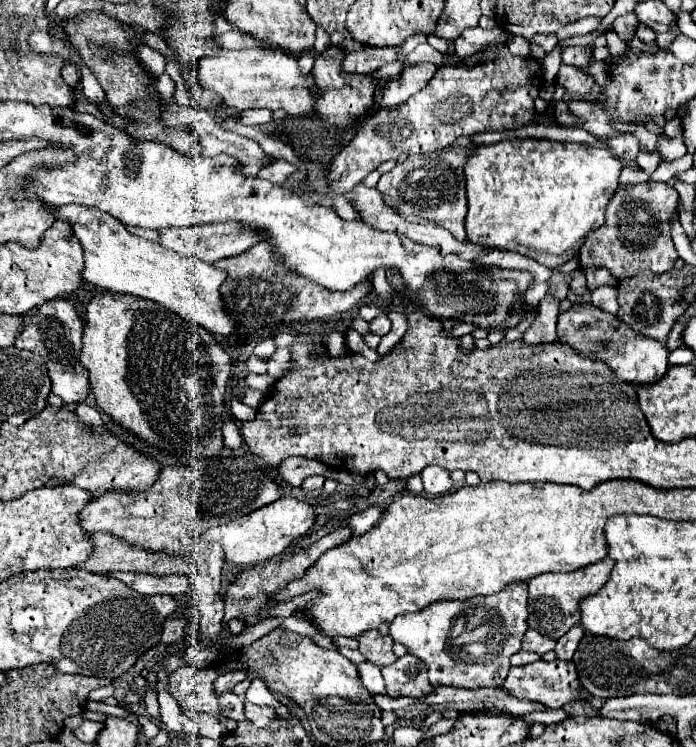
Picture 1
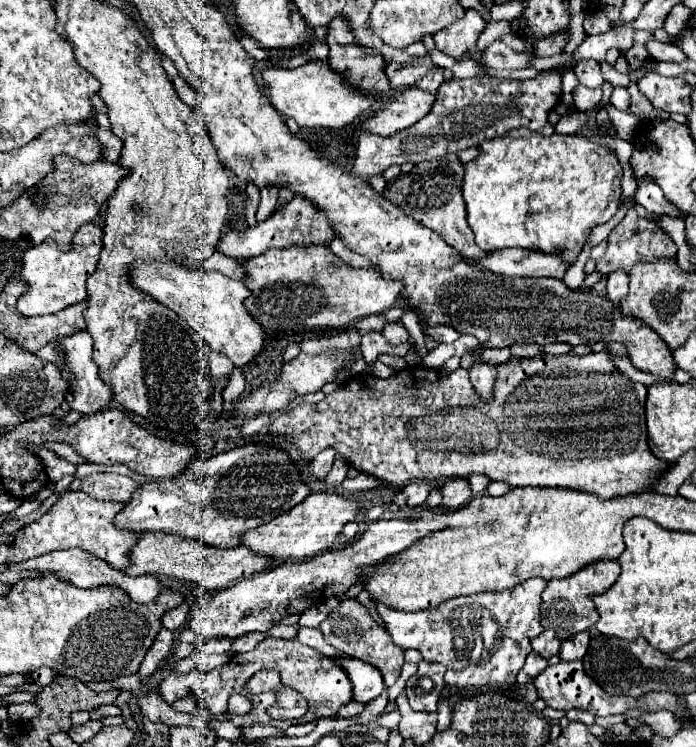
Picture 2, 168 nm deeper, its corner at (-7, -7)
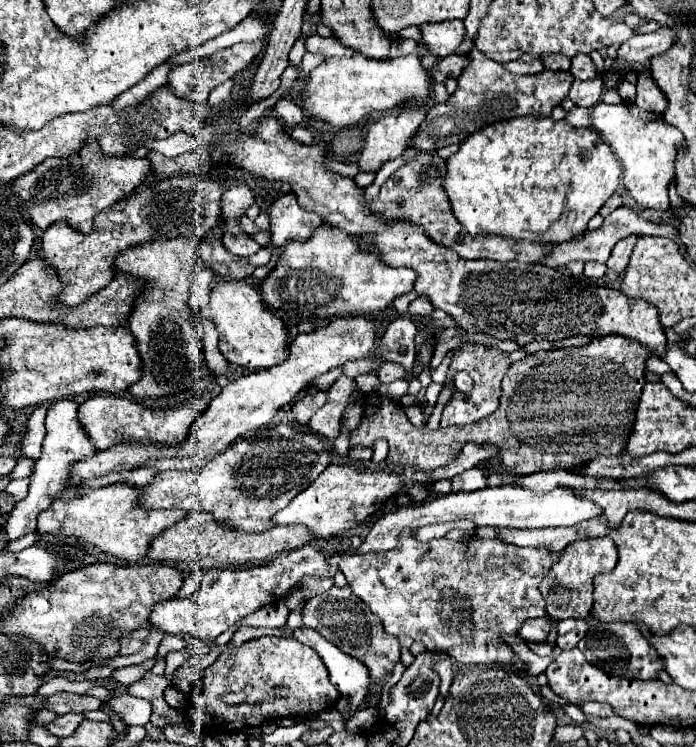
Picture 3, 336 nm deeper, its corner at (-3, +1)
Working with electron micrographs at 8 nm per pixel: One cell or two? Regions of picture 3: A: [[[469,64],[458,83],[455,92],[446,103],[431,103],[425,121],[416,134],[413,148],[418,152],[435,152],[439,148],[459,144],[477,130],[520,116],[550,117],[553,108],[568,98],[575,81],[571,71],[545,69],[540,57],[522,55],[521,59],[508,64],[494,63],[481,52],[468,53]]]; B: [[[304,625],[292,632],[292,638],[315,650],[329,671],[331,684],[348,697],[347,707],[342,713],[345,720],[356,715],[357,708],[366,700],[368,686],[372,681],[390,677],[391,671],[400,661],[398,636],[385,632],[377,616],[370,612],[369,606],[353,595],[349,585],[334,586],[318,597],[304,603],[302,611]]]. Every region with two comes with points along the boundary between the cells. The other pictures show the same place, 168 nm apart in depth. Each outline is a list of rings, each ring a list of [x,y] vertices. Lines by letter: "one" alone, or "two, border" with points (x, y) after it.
A: two, border (504, 65), (505, 68), (514, 74), (535, 74), (545, 69)
B: two, border (304, 626), (312, 627), (323, 638), (358, 659), (368, 669), (368, 676), (372, 680)

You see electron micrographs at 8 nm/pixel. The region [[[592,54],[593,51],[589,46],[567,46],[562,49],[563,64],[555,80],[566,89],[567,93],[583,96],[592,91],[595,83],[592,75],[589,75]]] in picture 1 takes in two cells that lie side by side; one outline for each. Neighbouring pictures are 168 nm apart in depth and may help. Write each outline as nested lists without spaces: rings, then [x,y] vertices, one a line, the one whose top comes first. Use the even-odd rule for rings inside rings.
[[[567,46],[562,49],[561,57],[563,64],[576,67],[576,69],[589,73],[589,66],[591,66],[593,58],[592,54],[593,51],[589,49],[589,46]]]
[[[562,64],[559,70],[555,80],[566,89],[567,93],[583,96],[592,91],[595,81],[589,73],[565,64]]]

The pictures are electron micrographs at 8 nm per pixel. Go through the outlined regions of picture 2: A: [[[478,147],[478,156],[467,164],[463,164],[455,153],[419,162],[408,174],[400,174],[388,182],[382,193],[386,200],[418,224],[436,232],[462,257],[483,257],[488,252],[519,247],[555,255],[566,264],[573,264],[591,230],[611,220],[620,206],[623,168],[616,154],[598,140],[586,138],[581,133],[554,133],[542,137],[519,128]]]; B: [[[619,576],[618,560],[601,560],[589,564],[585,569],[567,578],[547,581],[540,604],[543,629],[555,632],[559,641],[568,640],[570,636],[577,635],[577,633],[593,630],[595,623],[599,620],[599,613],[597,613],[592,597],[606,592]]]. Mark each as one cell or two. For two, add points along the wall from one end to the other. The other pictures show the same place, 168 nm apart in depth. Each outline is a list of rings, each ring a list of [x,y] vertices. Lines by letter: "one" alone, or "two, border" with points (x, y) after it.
A: two, border (465, 164), (461, 188), (466, 221), (472, 231), (474, 243), (485, 253)
B: one

